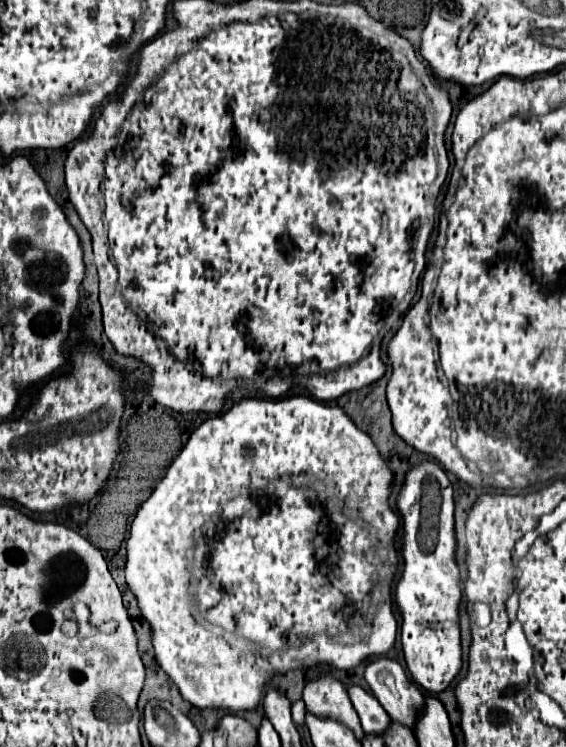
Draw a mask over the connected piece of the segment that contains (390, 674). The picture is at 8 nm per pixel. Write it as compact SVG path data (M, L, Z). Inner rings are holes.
M373 657L365 665L365 681L389 717L411 727L423 705L423 693L413 681L407 679L399 661L389 657Z

